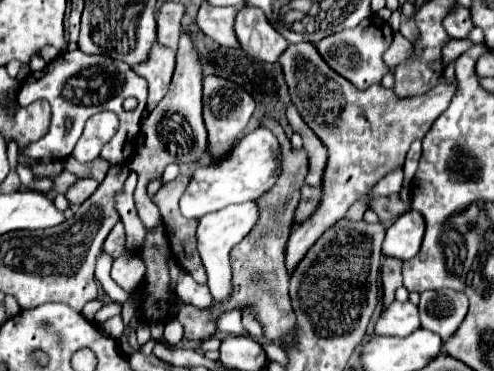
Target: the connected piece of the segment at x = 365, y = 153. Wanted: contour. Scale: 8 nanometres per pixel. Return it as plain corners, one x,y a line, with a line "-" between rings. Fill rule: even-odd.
311,43
289,45
279,57
279,65
283,67
289,95
303,121
327,147
321,203
309,219
293,227
287,243
287,269
293,273
309,247
335,225
361,195
369,193
369,189
391,169
403,165
409,145
415,139
423,139
433,121
449,107
451,97
455,95
455,83
447,85
445,79
441,79
429,93
407,99
399,99
391,89
383,89
381,85
359,91
353,83
331,71

